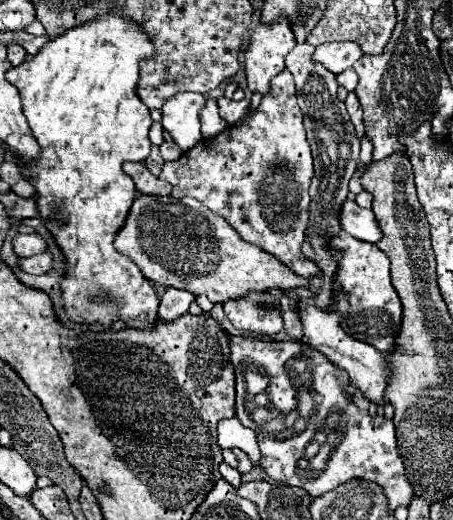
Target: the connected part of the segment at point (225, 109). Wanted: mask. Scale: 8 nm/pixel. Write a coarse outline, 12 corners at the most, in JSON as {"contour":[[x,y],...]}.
{"contour":[[220,97],[220,117],[232,127],[248,115],[248,99]]}

